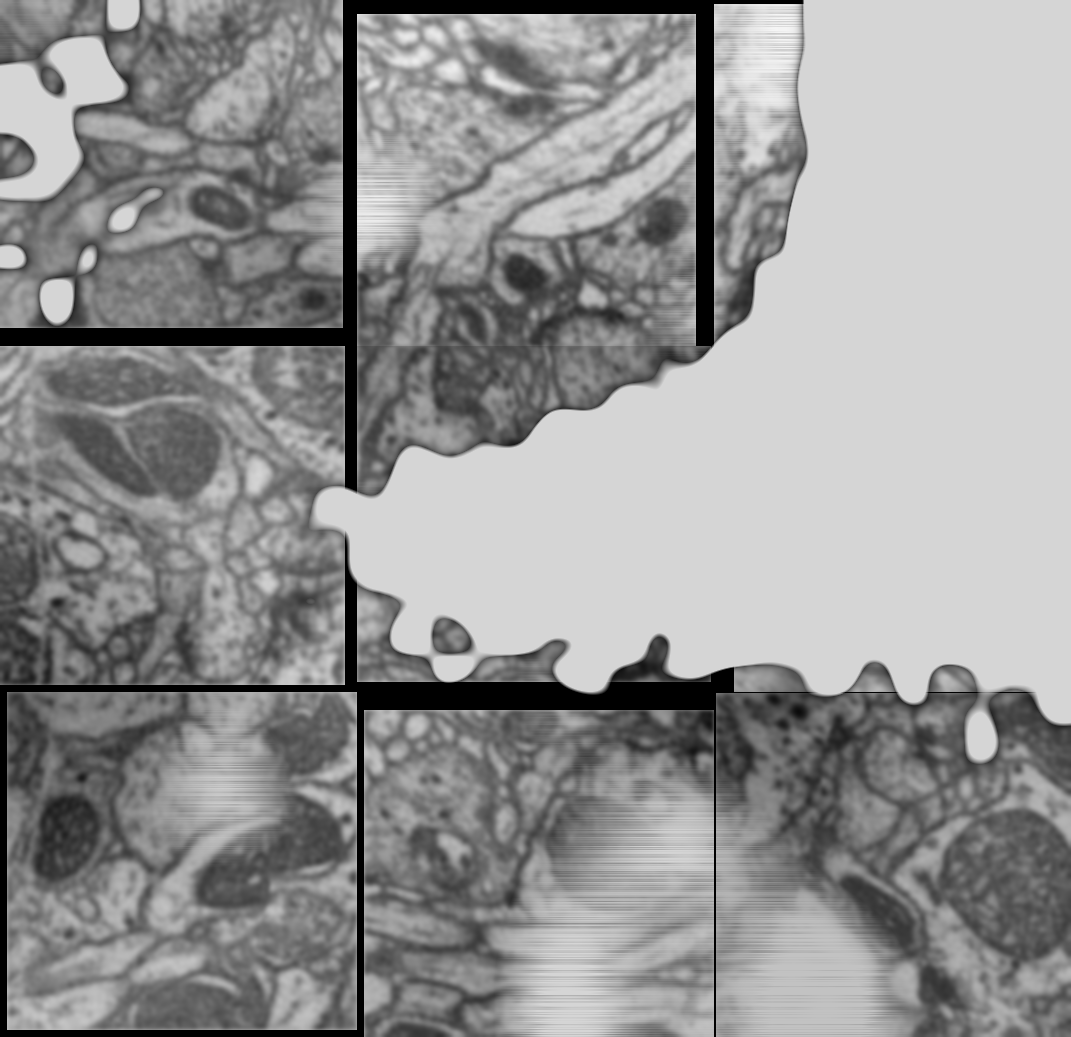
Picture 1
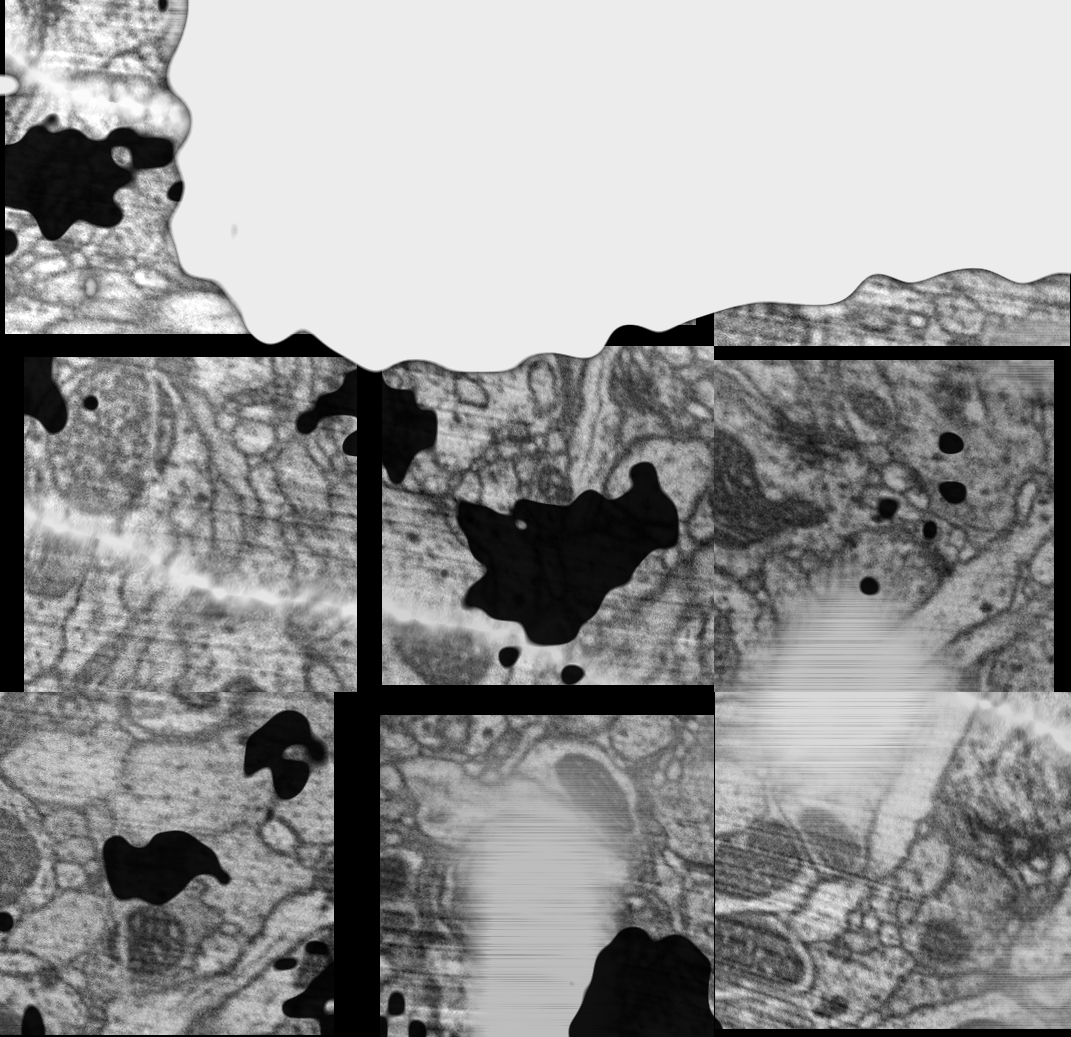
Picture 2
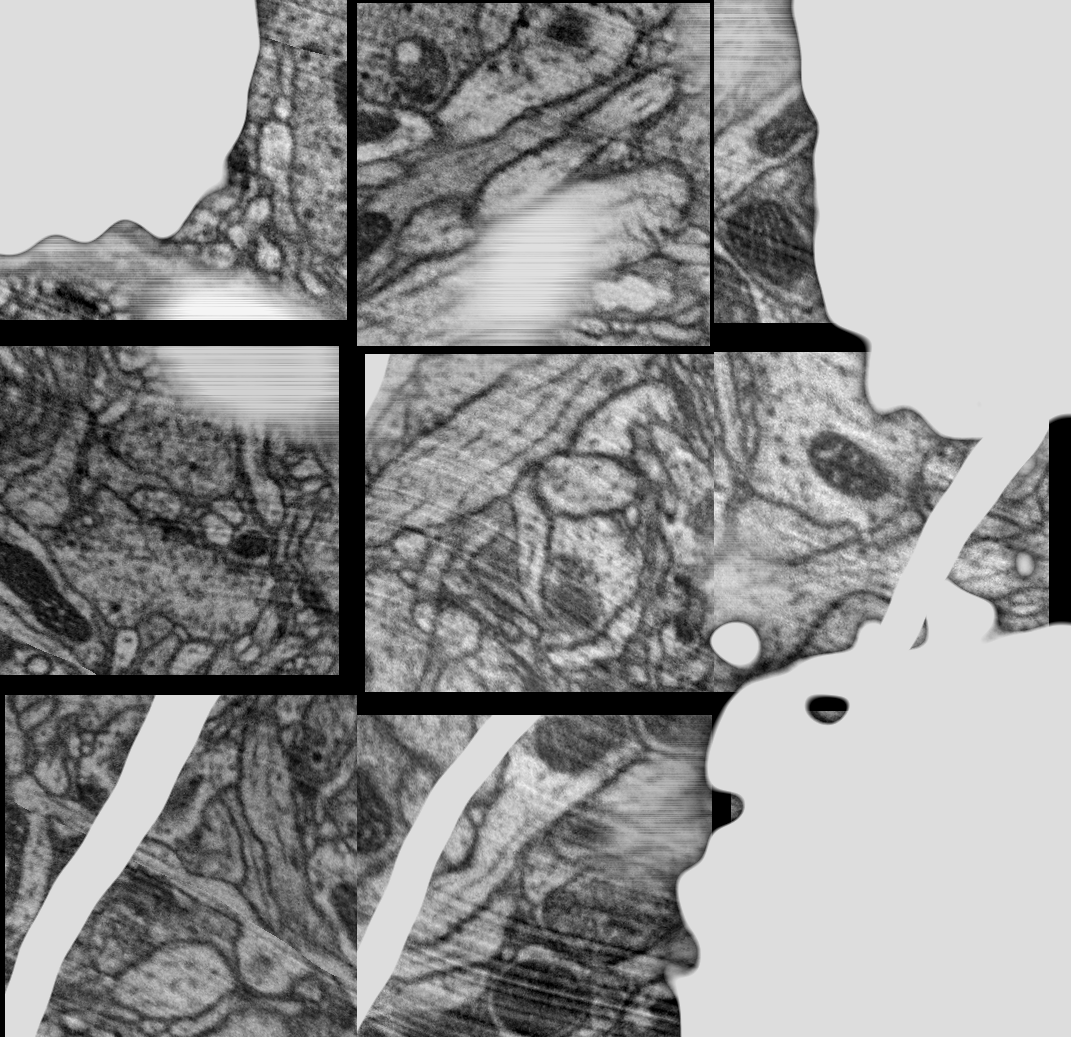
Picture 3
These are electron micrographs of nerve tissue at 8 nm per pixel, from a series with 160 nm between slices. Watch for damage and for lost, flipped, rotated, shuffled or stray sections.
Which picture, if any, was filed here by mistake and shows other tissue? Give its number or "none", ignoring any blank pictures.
none

